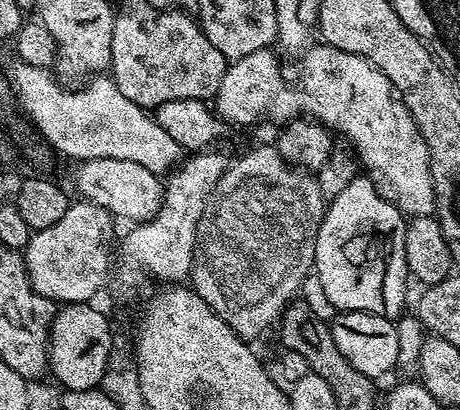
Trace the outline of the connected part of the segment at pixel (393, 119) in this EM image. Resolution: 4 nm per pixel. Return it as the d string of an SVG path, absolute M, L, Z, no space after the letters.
M327 44L309 45L303 51L304 59L300 62L300 79L291 86L284 79L284 70L278 59L272 55L271 49L250 52L250 56L235 59L225 69L222 84L218 84L218 92L214 99L214 109L227 123L237 122L240 126L248 126L259 118L269 118L275 124L283 124L292 118L315 118L331 130L333 135L349 138L351 149L358 159L359 165L370 172L370 177L378 187L380 195L388 202L393 202L401 214L417 218L427 214L435 215L436 197L434 196L434 176L430 172L430 152L426 148L426 140L402 96L394 88L394 84L370 60Z

